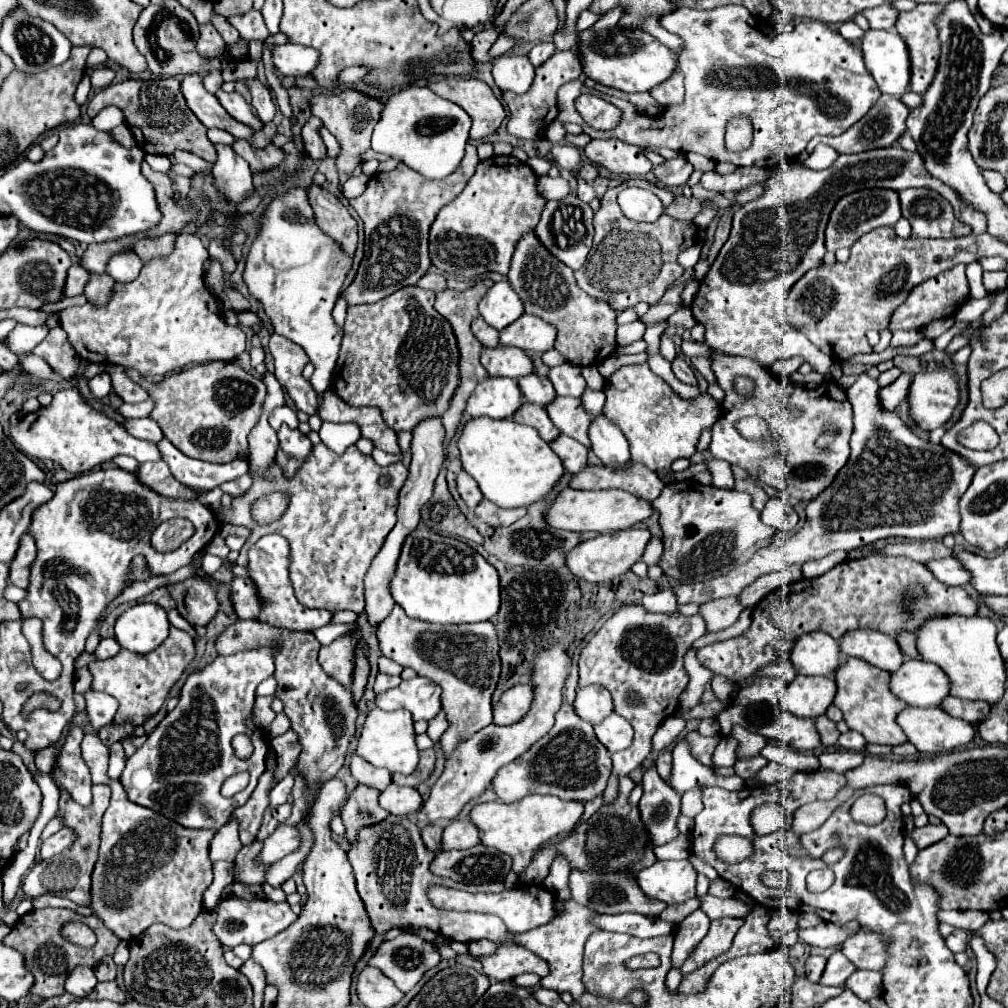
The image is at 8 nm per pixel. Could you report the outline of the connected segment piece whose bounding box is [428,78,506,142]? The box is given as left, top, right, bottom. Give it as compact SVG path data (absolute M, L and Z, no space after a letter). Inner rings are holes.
M444 78L428 84L438 96L456 102L472 118L470 140L480 142L490 136L504 120L504 108L490 90L490 86L476 78Z

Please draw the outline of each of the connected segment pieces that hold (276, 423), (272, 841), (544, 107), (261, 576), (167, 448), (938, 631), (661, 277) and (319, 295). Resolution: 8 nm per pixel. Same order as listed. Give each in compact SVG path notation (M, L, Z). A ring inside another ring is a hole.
M280 406L280 408L276 408L276 410L270 414L268 422L270 422L270 426L272 426L274 430L278 430L282 424L286 424L286 426L290 426L290 428L298 428L296 412L294 412L292 408L288 408L288 406Z
M280 824L266 840L264 846L260 850L260 854L256 856L256 864L264 864L270 866L274 862L278 862L280 858L284 858L286 854L294 852L300 844L300 836L296 832L296 826L288 826L288 824Z
M572 50L568 52L556 52L554 56L550 56L550 60L546 60L546 64L538 66L536 68L536 78L532 82L532 88L518 96L518 94L512 94L512 92L504 92L504 102L510 110L510 120L508 120L508 132L516 138L524 138L524 140L538 140L538 138L544 138L548 124L556 118L558 114L558 108L556 108L556 92L558 88L564 84L564 82L570 82L570 80L576 80L578 76L582 74L582 68L580 68L580 62L576 58L576 54Z
M270 534L270 536L262 536L248 552L248 578L252 580L252 584L256 584L256 594L260 598L262 610L258 614L258 622L268 622L274 628L288 628L292 632L312 632L320 626L326 626L332 618L330 610L314 610L314 608L306 608L302 606L296 596L294 596L294 588L290 584L288 578L288 556L290 556L290 546L288 542L278 536L278 534Z
M162 438L158 444L158 450L162 452L162 460L168 464L172 476L182 482L184 486L190 486L194 490L212 490L220 486L226 480L240 478L248 472L248 460L238 458L228 464L206 464L202 460L194 460L184 456L178 448L174 448L166 438Z
M980 614L930 616L916 630L916 650L922 660L938 664L946 672L952 696L994 704L1004 694L1006 682L1006 666L998 652L996 632L994 620Z
M626 180L620 186L608 190L602 196L600 210L594 214L594 228L596 228L594 248L590 250L588 262L580 270L574 272L578 286L586 294L590 294L596 300L608 302L614 310L626 310L638 302L656 304L666 292L666 288L682 276L684 270L678 266L676 256L684 248L694 244L694 232L696 232L694 224L674 220L666 212L662 212L656 222L632 222L624 218L616 202L616 196L620 190L630 188L634 184L638 188L646 188L654 192L662 200L664 206L668 206L674 200L674 194L644 180Z
M302 188L290 190L284 198L276 198L266 208L260 232L246 258L244 280L250 294L264 306L274 332L294 340L306 350L316 366L310 382L320 394L330 386L330 376L340 350L342 330L332 320L332 308L350 266L352 258L348 258L338 244L314 224L312 208L308 204L306 190ZM282 208L296 208L308 222L290 222Z

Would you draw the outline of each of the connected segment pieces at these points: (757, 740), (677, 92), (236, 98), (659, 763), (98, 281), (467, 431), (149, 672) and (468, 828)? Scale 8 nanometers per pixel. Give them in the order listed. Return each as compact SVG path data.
M740 725L734 726L732 736L738 741L736 751L737 758L751 758L760 753L761 749L767 744L767 739L759 734L754 734Z
M674 72L674 76L670 76L670 80L666 80L666 84L658 84L658 88L650 90L650 96L662 104L662 106L670 106L670 104L678 104L684 98L684 84L682 84L682 72Z
M218 90L216 92L216 98L220 100L220 104L224 106L224 110L234 118L234 120L238 120L238 122L242 122L242 124L246 124L246 126L250 126L250 128L260 128L262 126L262 122L254 116L254 112L252 112L252 106L244 100L244 96L242 94L238 94L238 92L224 92L224 90Z
M664 750L664 752L656 758L656 770L658 770L658 774L660 774L664 780L668 780L670 768L672 768L672 754L670 754L670 750Z
M88 272L88 282L84 286L84 296L94 302L106 302L106 296L112 288L114 280L108 276L108 274L102 274L102 276L94 276L94 272Z
M488 416L470 418L458 436L458 450L462 468L478 482L486 500L500 508L528 506L544 498L556 480L564 474L560 458L530 426L522 426L512 418L494 420Z
M172 626L168 638L150 654L134 654L128 650L120 650L114 658L94 660L88 664L88 670L92 674L92 690L108 692L118 700L118 712L114 718L116 724L132 722L134 726L140 726L160 710L170 688L194 658L192 642L194 640L188 632L182 632Z
M452 820L442 832L442 850L452 850L452 848L472 848L476 846L480 832L474 824L468 820Z

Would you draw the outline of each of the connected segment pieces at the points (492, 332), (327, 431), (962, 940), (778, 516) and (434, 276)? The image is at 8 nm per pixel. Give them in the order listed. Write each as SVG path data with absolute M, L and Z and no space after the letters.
M478 316L478 318L474 320L472 332L474 332L474 336L476 336L484 346L490 346L490 348L492 348L492 346L498 346L498 330L492 328L492 326L488 326L482 316Z
M324 422L318 434L320 434L322 442L324 442L330 450L334 450L334 452L338 452L338 454L342 454L348 446L356 444L356 440L362 436L358 424L350 424L350 422L346 422L346 424Z
M956 930L952 936L948 936L946 938L946 944L948 944L948 948L956 954L956 952L962 952L962 950L966 950L966 944L968 944L968 932L966 930Z
M784 496L780 498L770 498L762 510L762 522L782 530L786 534L792 534L796 522L798 522L798 514L794 512L794 508L786 502Z
M426 272L426 276L422 276L422 280L418 280L416 286L432 290L432 292L440 292L446 286L446 276L444 276L444 282L442 282L442 274L440 272Z

